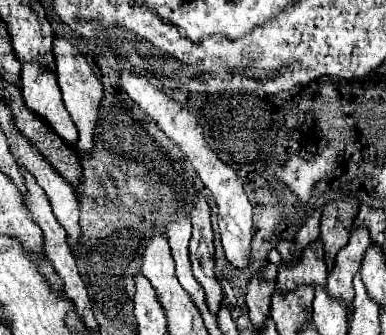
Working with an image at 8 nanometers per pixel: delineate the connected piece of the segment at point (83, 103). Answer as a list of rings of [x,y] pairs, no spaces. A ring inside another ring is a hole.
[[[55,35],[55,45],[53,45],[53,53],[55,53],[55,73],[57,73],[57,83],[63,91],[63,103],[71,115],[71,119],[75,121],[77,129],[79,129],[79,141],[77,141],[77,149],[81,153],[89,151],[93,147],[93,127],[95,121],[99,117],[99,103],[103,97],[103,85],[99,83],[99,79],[95,77],[93,69],[89,67],[87,59],[79,53],[79,49],[65,37]]]

